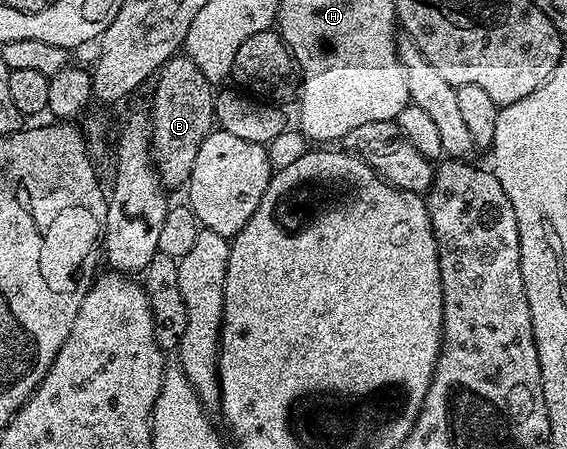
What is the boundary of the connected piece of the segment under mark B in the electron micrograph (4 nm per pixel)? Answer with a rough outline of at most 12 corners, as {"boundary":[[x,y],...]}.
{"boundary":[[187,55],[160,70],[152,160],[183,186],[216,120],[213,82]]}

